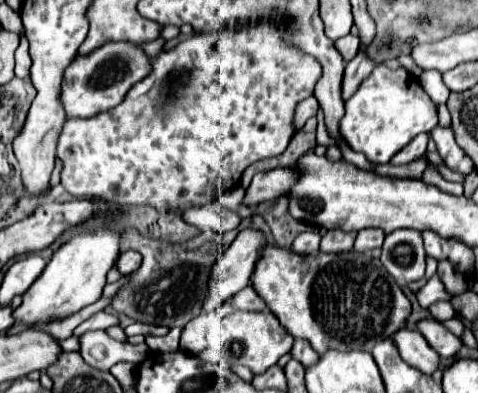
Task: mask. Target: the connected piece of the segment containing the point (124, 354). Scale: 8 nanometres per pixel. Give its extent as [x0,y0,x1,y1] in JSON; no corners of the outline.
[80,332,150,370]

